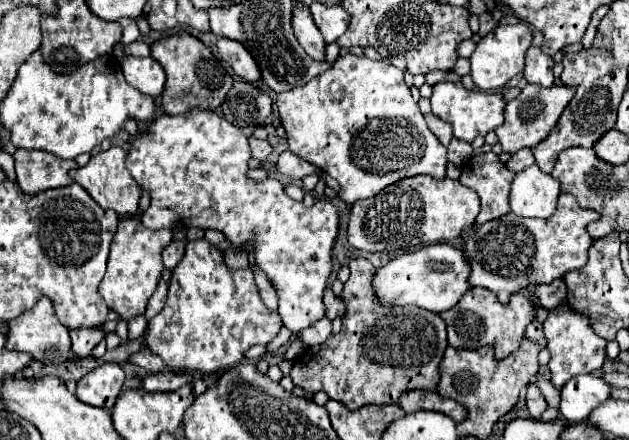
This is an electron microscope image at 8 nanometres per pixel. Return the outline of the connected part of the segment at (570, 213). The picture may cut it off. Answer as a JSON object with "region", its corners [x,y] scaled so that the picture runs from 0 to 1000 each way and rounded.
{"region":[[[893,439],[884,484],[874,498],[833,498],[808,484],[798,498],[769,507],[738,548],[738,575],[750,598],[750,648],[779,657],[798,689],[808,689],[811,670],[820,661],[843,648],[878,643],[881,634],[893,634],[903,616],[925,611],[935,598],[935,566],[944,552],[932,511],[948,498],[951,489],[944,480],[928,480],[909,443]]]}

